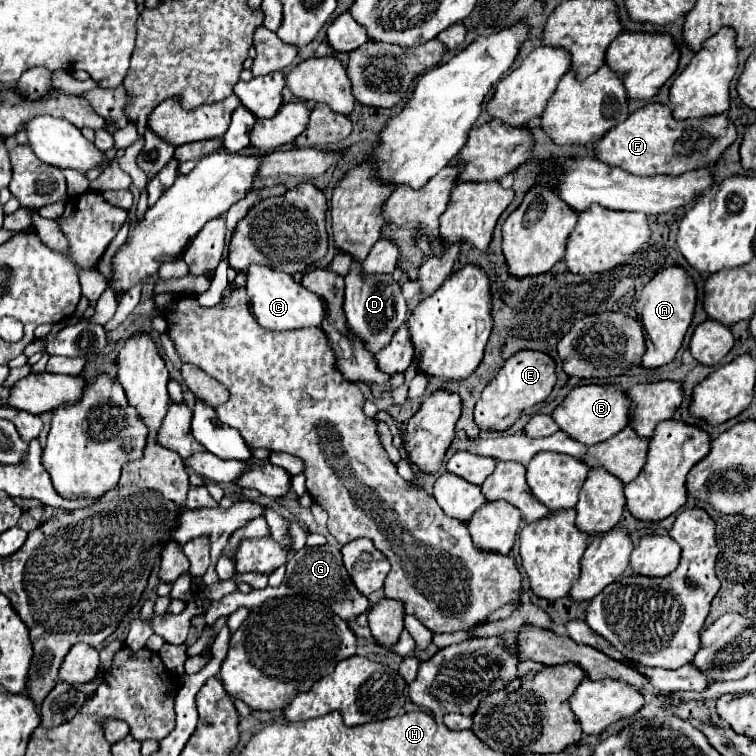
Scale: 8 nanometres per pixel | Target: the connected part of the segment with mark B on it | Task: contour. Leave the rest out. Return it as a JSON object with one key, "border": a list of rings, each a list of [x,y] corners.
{"border":[[[579,386],[573,388],[567,398],[553,410],[553,420],[569,438],[593,446],[603,440],[609,440],[629,424],[629,406],[627,396],[615,386]]]}

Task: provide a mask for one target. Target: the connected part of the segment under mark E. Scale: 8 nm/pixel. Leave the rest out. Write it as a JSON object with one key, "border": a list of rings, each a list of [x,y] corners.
{"border":[[[523,350],[511,356],[507,364],[497,372],[497,376],[485,386],[477,406],[475,406],[475,424],[481,430],[507,430],[525,408],[531,408],[543,402],[555,386],[555,362],[549,354],[541,354],[535,350]]]}

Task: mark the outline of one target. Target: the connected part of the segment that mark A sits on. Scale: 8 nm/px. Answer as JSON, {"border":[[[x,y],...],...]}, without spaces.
{"border":[[[679,266],[661,270],[645,284],[641,300],[637,304],[641,324],[645,328],[647,338],[651,340],[651,342],[647,342],[647,352],[643,356],[645,368],[659,368],[663,364],[669,364],[675,358],[675,354],[681,348],[681,342],[685,338],[685,332],[693,320],[695,298],[697,298],[695,284],[689,278],[689,274]]]}

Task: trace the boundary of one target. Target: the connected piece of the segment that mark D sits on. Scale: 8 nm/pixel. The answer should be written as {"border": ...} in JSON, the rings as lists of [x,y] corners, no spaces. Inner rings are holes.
{"border":[[[353,262],[351,272],[345,278],[343,312],[347,318],[347,328],[353,334],[353,338],[363,342],[363,346],[371,354],[377,354],[391,342],[397,328],[407,322],[407,304],[401,294],[401,286],[393,280],[393,276],[371,276],[371,280],[363,280],[359,268],[361,264]]]}

